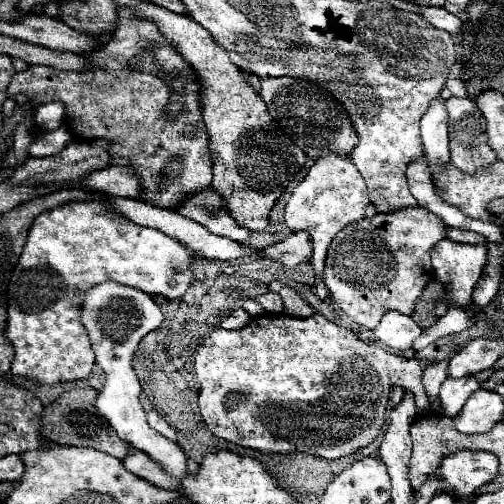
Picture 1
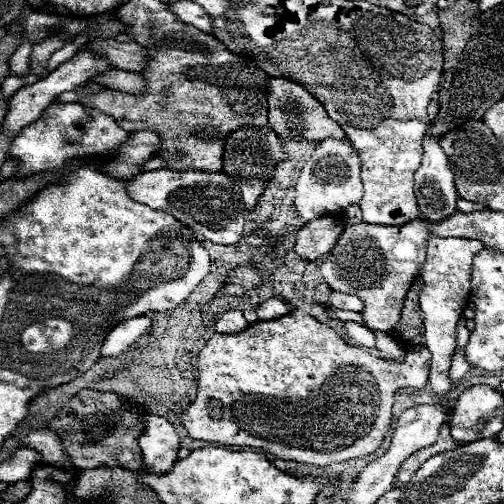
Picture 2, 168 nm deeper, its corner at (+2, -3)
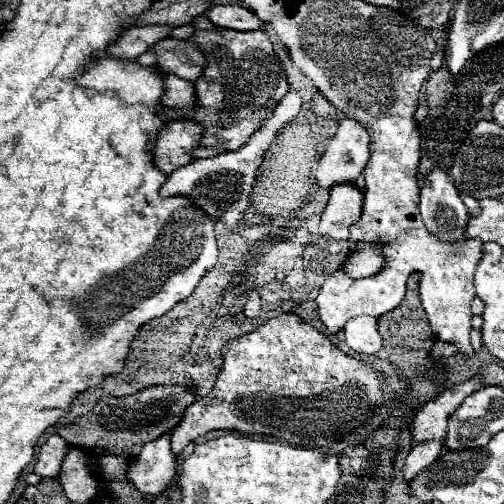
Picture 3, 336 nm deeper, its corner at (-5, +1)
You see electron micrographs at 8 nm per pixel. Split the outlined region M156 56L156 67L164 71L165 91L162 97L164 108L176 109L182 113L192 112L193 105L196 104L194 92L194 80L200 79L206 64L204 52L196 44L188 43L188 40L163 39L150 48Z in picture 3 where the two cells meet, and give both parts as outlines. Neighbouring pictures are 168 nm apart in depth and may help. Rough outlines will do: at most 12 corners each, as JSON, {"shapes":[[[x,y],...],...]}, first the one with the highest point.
{"shapes":[[[188,40],[150,48],[156,67],[187,81],[200,79],[204,52]],[[164,74],[162,106],[182,113],[196,104],[194,82]]]}

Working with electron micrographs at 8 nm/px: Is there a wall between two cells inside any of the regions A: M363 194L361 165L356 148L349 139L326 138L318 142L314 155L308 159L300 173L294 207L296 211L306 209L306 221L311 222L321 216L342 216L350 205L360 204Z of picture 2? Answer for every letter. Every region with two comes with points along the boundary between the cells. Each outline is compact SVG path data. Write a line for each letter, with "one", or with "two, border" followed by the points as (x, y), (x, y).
A: one

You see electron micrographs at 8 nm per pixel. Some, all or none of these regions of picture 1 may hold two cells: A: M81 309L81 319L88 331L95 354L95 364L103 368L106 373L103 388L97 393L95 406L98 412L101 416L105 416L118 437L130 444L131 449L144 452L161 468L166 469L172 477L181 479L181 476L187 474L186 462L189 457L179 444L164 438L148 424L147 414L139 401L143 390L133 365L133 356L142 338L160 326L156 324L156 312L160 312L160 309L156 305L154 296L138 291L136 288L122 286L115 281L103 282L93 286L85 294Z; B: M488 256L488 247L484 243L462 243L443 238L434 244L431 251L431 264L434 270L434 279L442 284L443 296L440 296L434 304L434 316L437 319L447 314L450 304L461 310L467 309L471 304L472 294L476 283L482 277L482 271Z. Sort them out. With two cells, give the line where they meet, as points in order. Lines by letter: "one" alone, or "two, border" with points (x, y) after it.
A: one
B: one

